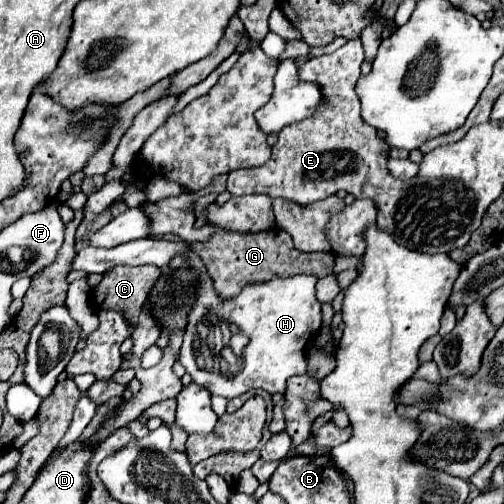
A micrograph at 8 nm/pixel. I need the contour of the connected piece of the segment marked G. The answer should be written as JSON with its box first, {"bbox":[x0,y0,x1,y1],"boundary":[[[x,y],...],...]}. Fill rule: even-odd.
{"bbox":[192,227,334,299],"boundary":[[[274,227],[262,233],[228,233],[220,231],[206,243],[192,243],[192,249],[204,261],[210,279],[214,281],[216,293],[222,299],[236,297],[250,283],[266,283],[274,277],[290,277],[298,273],[326,277],[334,273],[334,255],[332,253],[302,253],[294,249],[292,237]]]}

